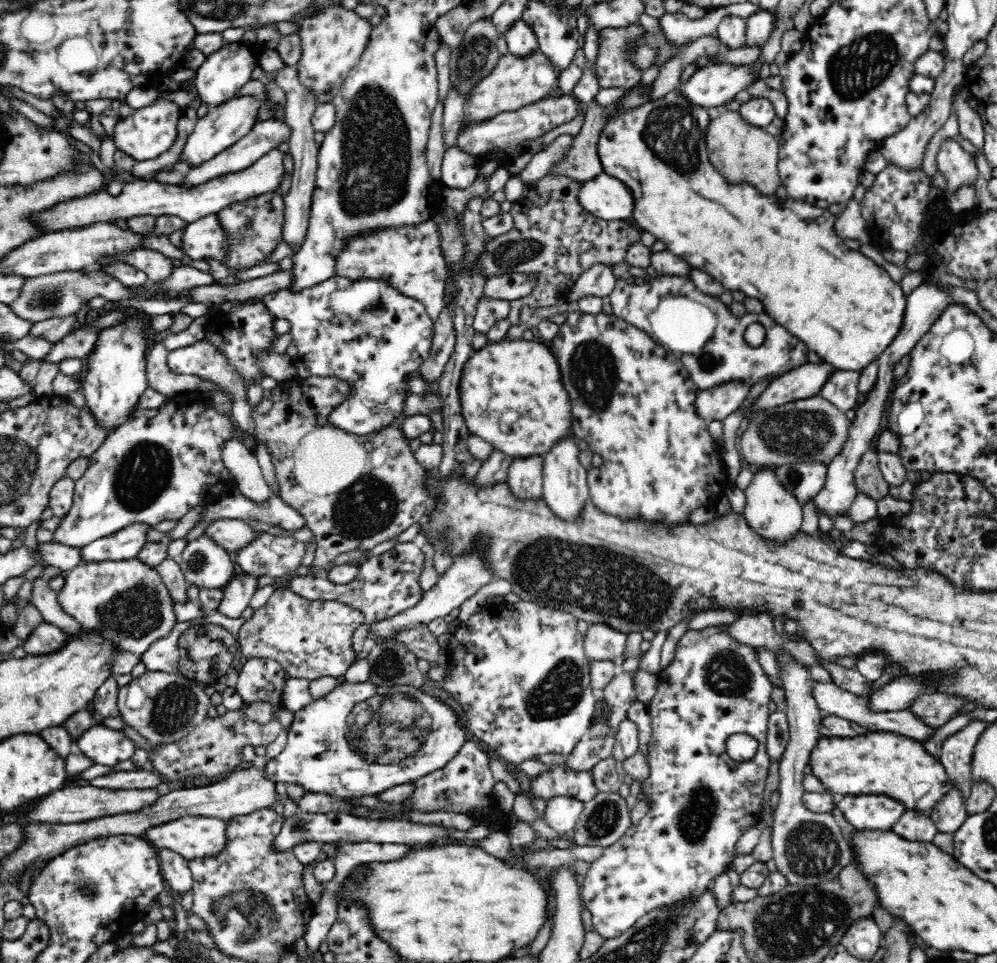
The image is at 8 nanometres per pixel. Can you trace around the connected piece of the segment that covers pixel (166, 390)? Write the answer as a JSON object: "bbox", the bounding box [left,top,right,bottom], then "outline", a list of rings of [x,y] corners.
{"bbox":[146,338,225,398],"outline":[[[157,338],[152,346],[149,347],[149,352],[146,356],[146,370],[148,379],[147,385],[150,388],[153,388],[160,394],[165,394],[165,396],[170,396],[172,398],[186,394],[203,393],[208,390],[225,390],[225,388],[220,387],[218,383],[206,381],[206,379],[202,379],[202,377],[198,377],[198,375],[188,376],[188,378],[183,375],[174,375],[167,365],[168,352],[169,351],[166,350],[166,347],[164,347],[160,338]]]}

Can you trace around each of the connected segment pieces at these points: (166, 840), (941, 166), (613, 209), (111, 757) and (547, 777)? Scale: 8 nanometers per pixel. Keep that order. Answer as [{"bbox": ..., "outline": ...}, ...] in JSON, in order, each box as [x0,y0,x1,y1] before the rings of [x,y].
[{"bbox":[144,817,226,860],"outline":[[[183,817],[149,828],[144,837],[157,850],[167,848],[186,860],[206,859],[226,844],[226,821],[206,817]]]},{"bbox":[936,139,978,192],"outline":[[[944,139],[941,142],[936,164],[938,171],[943,172],[948,192],[956,192],[962,185],[974,185],[978,176],[975,158],[964,151],[962,146],[954,139]]]},{"bbox":[578,172,634,220],"outline":[[[604,172],[582,183],[578,201],[584,211],[601,220],[630,220],[634,214],[632,191]]]},{"bbox":[74,723,136,766],"outline":[[[107,723],[95,724],[74,741],[75,750],[95,764],[114,766],[132,758],[136,744],[124,732],[110,728]]]},{"bbox":[528,765,598,802],"outline":[[[566,765],[554,766],[530,780],[528,794],[532,798],[550,800],[552,796],[574,797],[589,802],[598,793],[591,771],[572,771]]]}]

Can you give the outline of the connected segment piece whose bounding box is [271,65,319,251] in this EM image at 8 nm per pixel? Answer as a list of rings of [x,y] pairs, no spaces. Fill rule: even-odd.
[[[286,65],[280,70],[271,74],[281,90],[286,96],[284,121],[292,129],[292,134],[288,140],[289,152],[293,158],[293,172],[290,191],[283,196],[285,201],[285,224],[283,229],[283,243],[289,244],[295,251],[304,242],[309,226],[309,216],[311,211],[312,196],[315,188],[315,176],[317,173],[317,156],[319,148],[316,147],[314,139],[314,127],[312,126],[312,112],[316,110],[318,101],[316,95],[308,87],[300,83],[298,69],[296,66]]]

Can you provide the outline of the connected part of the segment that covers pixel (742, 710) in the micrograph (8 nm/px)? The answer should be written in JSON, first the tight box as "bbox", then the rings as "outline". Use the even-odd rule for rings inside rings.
{"bbox":[580,624,774,939],"outline":[[[721,624],[708,626],[701,630],[687,630],[678,641],[672,664],[657,674],[658,689],[656,695],[648,704],[648,711],[652,718],[652,739],[650,740],[649,755],[647,756],[649,774],[646,780],[641,783],[640,794],[637,795],[637,800],[649,798],[652,801],[652,805],[646,816],[638,822],[638,825],[628,829],[622,835],[622,838],[619,838],[614,844],[603,848],[601,857],[590,863],[588,872],[580,879],[580,896],[583,900],[583,906],[592,914],[593,929],[606,939],[620,936],[622,932],[632,928],[642,916],[650,911],[666,908],[666,906],[672,906],[672,904],[678,904],[678,902],[686,904],[690,898],[702,896],[706,890],[712,888],[714,878],[718,874],[724,874],[724,870],[732,865],[732,861],[737,856],[736,844],[740,836],[748,828],[762,821],[763,807],[761,803],[763,802],[762,797],[764,796],[766,778],[768,778],[768,767],[771,764],[770,757],[766,753],[767,722],[770,717],[768,705],[772,701],[771,693],[774,690],[774,686],[764,673],[760,663],[758,663],[756,648],[747,644],[740,644],[737,640],[731,638],[727,633],[728,625]],[[737,733],[748,734],[758,742],[756,755],[750,760],[738,762],[727,754],[726,742],[730,736]]]}

